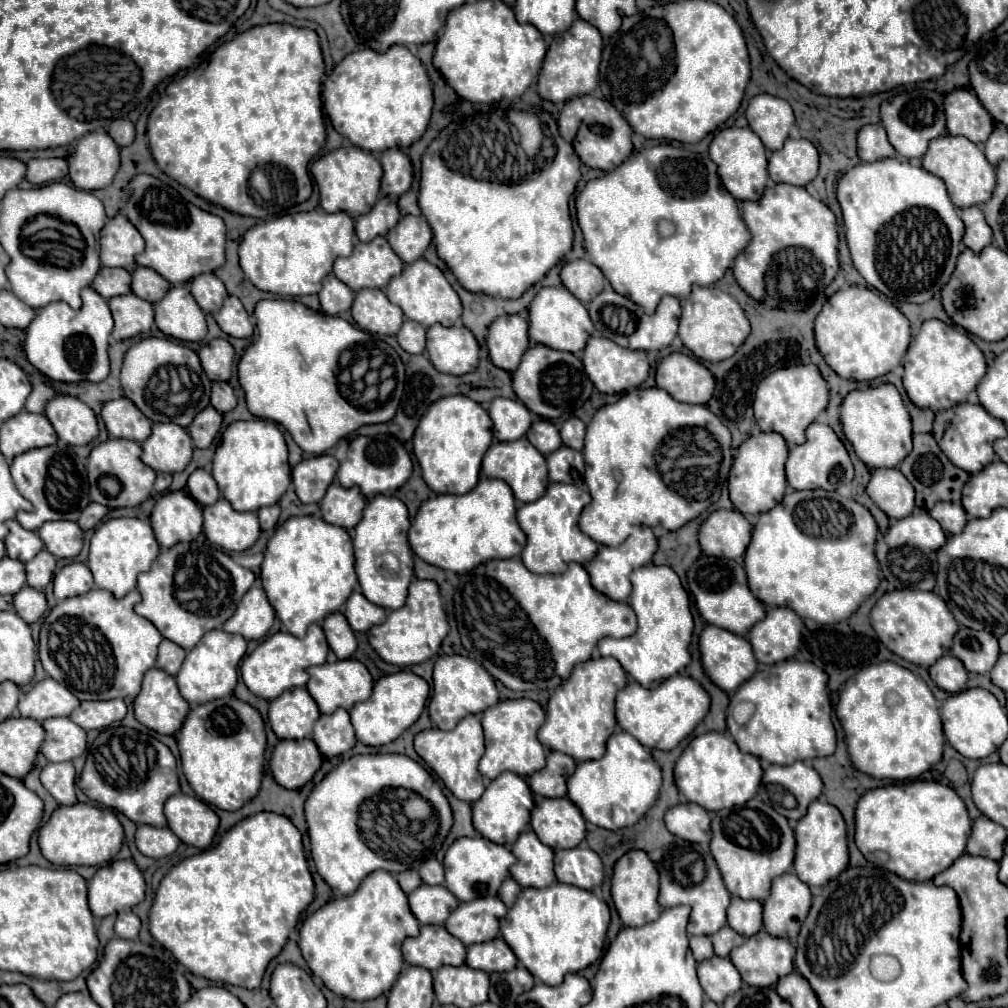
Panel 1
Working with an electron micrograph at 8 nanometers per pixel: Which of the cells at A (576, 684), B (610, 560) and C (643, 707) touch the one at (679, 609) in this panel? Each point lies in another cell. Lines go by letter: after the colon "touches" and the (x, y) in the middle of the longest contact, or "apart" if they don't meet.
A: touches (614, 658)
B: touches (630, 578)
C: touches (651, 687)

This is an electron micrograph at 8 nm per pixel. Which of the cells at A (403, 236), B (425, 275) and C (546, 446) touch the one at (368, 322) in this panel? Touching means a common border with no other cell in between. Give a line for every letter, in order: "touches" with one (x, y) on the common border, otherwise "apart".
A: apart
B: touches (394, 303)
C: apart

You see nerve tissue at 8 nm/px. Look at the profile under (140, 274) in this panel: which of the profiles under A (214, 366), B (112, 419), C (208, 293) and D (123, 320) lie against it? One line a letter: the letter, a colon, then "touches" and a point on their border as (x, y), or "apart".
A: apart
B: apart
C: apart
D: touches (141, 298)

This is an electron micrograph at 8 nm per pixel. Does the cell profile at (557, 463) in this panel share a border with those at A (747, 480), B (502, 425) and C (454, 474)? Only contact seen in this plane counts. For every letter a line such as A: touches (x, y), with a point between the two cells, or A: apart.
A: apart
B: apart
C: apart

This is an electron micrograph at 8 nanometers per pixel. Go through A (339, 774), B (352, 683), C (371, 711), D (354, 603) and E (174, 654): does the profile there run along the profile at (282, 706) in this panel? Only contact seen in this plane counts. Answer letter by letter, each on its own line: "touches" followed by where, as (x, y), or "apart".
A: apart
B: touches (313, 699)
C: apart
D: apart
E: apart

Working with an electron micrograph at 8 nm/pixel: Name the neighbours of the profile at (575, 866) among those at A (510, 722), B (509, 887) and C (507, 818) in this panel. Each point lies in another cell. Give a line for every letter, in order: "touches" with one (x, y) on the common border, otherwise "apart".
A: apart
B: apart
C: apart

